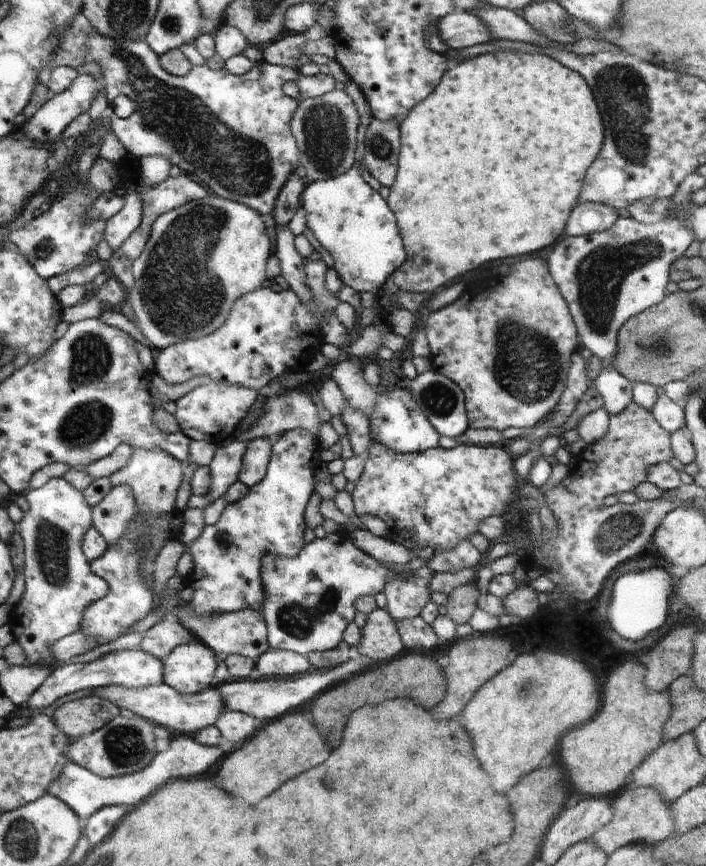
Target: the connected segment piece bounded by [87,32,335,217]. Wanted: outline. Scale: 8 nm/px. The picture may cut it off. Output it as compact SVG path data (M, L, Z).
M94 33L90 37L90 60L102 66L104 95L110 104L114 98L128 96L134 102L134 112L127 118L110 112L111 130L119 138L128 153L139 157L166 157L171 165L180 167L183 174L195 176L207 184L215 195L248 205L254 212L271 217L277 204L277 196L292 172L298 168L298 146L292 131L293 115L300 104L282 91L288 80L299 86L302 99L328 95L334 88L334 77L318 73L305 77L298 68L271 65L264 60L243 75L232 74L225 68L211 69L208 64L192 65L190 72L178 76L166 72L160 56L145 40L136 42L119 41Z

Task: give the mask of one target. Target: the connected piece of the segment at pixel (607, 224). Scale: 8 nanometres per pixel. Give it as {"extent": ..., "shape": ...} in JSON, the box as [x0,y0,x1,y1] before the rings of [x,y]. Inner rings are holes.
{"extent":[566,201,620,236],"shape":[[[584,201],[573,208],[566,234],[580,236],[594,234],[609,229],[620,217],[617,209],[600,203]]]}

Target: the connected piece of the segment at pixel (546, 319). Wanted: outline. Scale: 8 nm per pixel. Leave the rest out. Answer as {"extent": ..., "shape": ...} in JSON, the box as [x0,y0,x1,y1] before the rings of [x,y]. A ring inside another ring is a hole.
{"extent":[425,258,578,432],"shape":[[[526,258],[510,266],[510,274],[506,274],[502,284],[494,284],[494,288],[472,288],[461,294],[452,304],[443,306],[441,309],[430,313],[426,320],[425,330],[429,342],[431,354],[429,359],[432,363],[432,370],[453,380],[465,394],[465,407],[467,410],[467,421],[470,428],[475,430],[496,430],[502,432],[508,430],[510,426],[536,426],[542,422],[558,404],[568,380],[568,368],[572,366],[572,358],[576,346],[578,346],[578,334],[576,334],[576,322],[572,322],[572,311],[568,302],[562,296],[562,292],[557,287],[556,281],[549,271],[548,260],[544,258]]]}

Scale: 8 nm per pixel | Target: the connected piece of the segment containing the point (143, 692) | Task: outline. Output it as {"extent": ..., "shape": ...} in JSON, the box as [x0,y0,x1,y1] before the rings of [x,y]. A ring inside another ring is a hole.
{"extent":[84,682,224,734],"shape":[[[165,682],[144,688],[110,685],[109,687],[96,687],[92,692],[86,692],[84,697],[88,696],[112,701],[118,705],[118,708],[127,708],[135,715],[140,715],[164,728],[178,730],[182,732],[181,734],[194,734],[204,727],[214,725],[215,720],[224,712],[223,700],[216,688],[205,690],[202,693],[182,695]]]}

